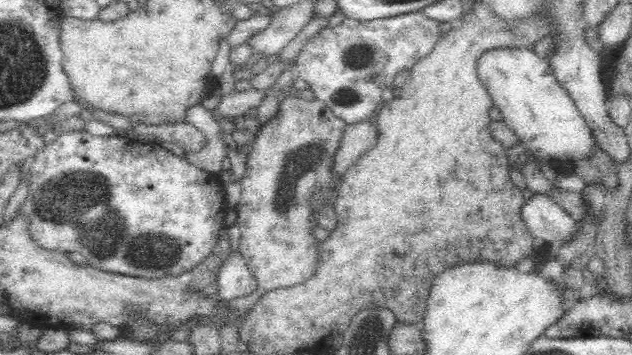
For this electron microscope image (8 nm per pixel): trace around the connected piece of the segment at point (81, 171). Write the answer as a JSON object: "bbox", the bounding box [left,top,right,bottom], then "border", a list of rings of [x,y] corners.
{"bbox":[17,131,228,277],"border":[[[88,131],[60,132],[58,138],[46,144],[35,155],[35,160],[30,166],[28,193],[18,206],[17,216],[23,218],[23,231],[27,239],[38,248],[48,252],[70,254],[76,252],[84,256],[87,264],[101,271],[124,274],[126,276],[161,277],[166,275],[179,275],[182,272],[194,269],[204,258],[213,254],[218,247],[220,230],[226,228],[228,212],[225,185],[220,180],[219,173],[208,172],[184,158],[178,150],[171,146],[160,146],[154,142],[139,143],[126,136],[96,136]]]}

